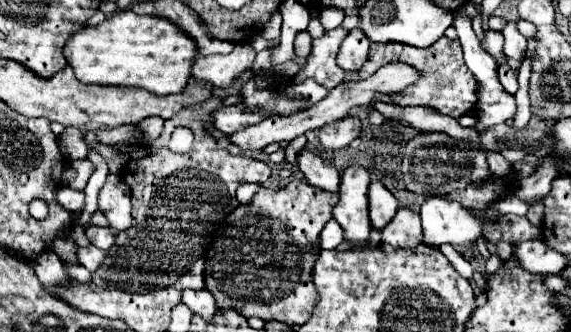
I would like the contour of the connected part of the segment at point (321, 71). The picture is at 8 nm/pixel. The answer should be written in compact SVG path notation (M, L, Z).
M339 25L333 31L325 31L323 37L313 39L313 49L307 57L307 65L299 75L293 77L293 83L301 83L307 77L311 77L317 83L323 83L325 87L337 87L343 81L343 69L337 67L335 57L341 41L347 35L349 31L343 25Z

